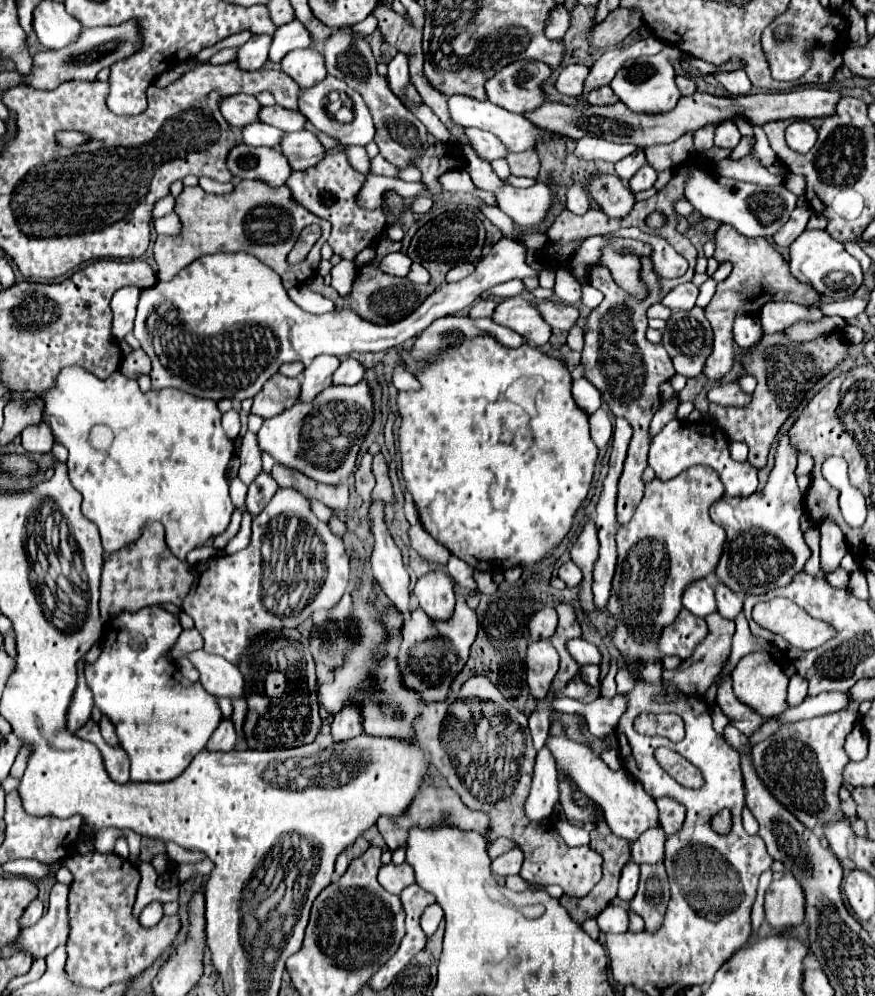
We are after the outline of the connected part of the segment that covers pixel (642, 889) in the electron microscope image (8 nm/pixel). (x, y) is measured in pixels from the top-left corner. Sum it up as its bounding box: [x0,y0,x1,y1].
[631,863,669,933]

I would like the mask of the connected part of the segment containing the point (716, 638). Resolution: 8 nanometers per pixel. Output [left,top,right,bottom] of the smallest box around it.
[665,615,735,695]

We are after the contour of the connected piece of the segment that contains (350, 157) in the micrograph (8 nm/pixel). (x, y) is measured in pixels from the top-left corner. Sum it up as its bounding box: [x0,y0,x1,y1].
[327,145,369,175]

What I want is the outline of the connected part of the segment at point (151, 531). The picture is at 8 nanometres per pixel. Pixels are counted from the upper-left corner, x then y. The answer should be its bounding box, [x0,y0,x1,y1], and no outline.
[99,523,193,623]

